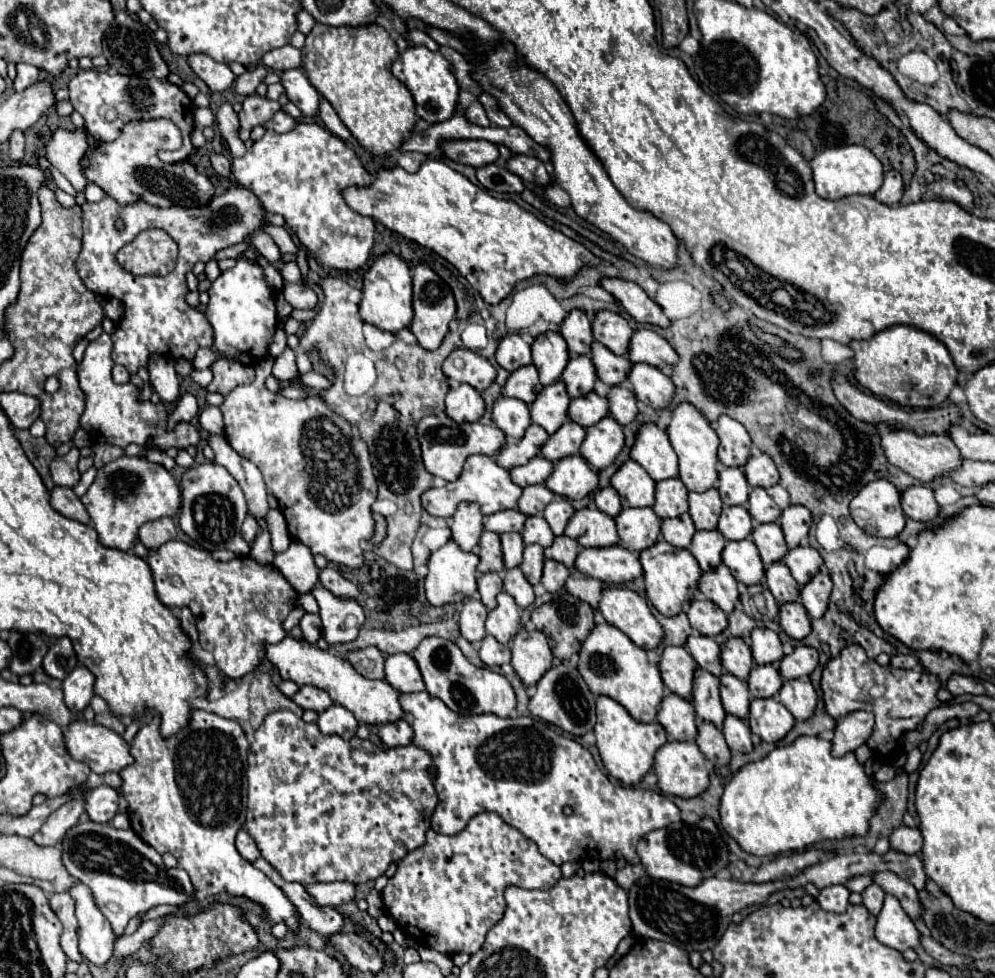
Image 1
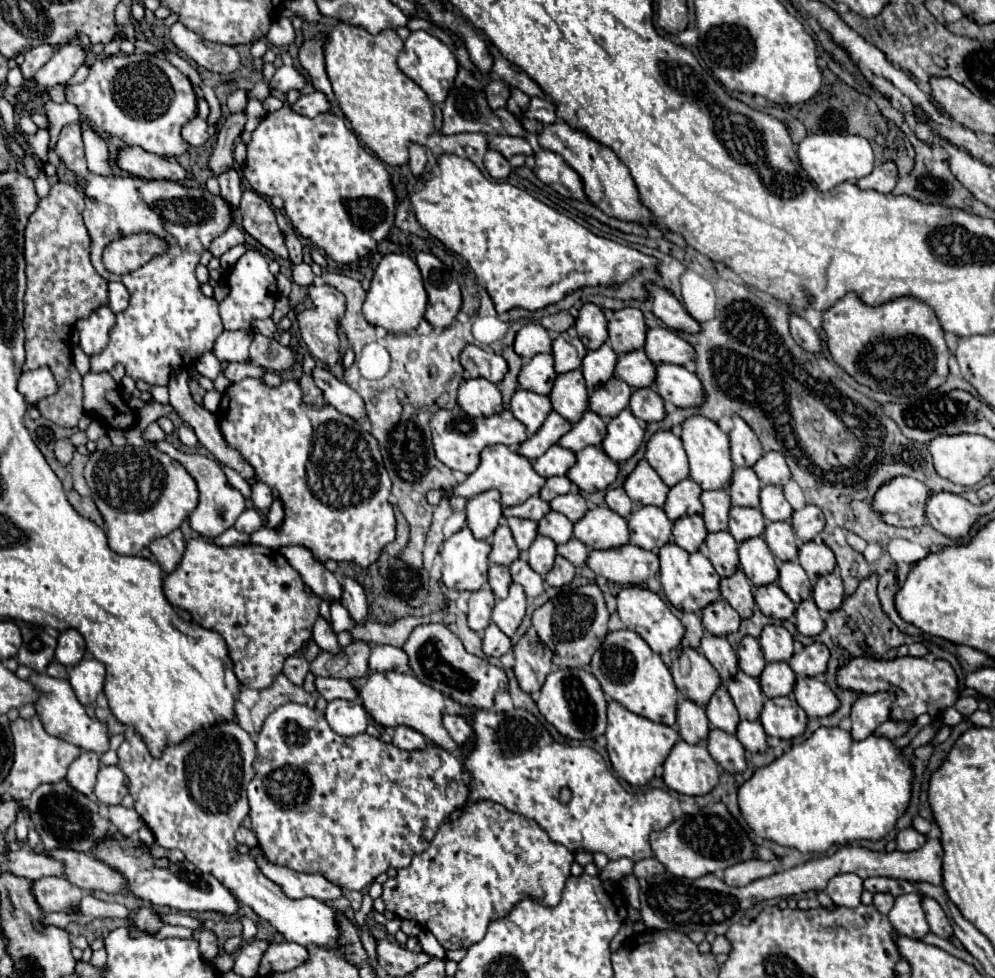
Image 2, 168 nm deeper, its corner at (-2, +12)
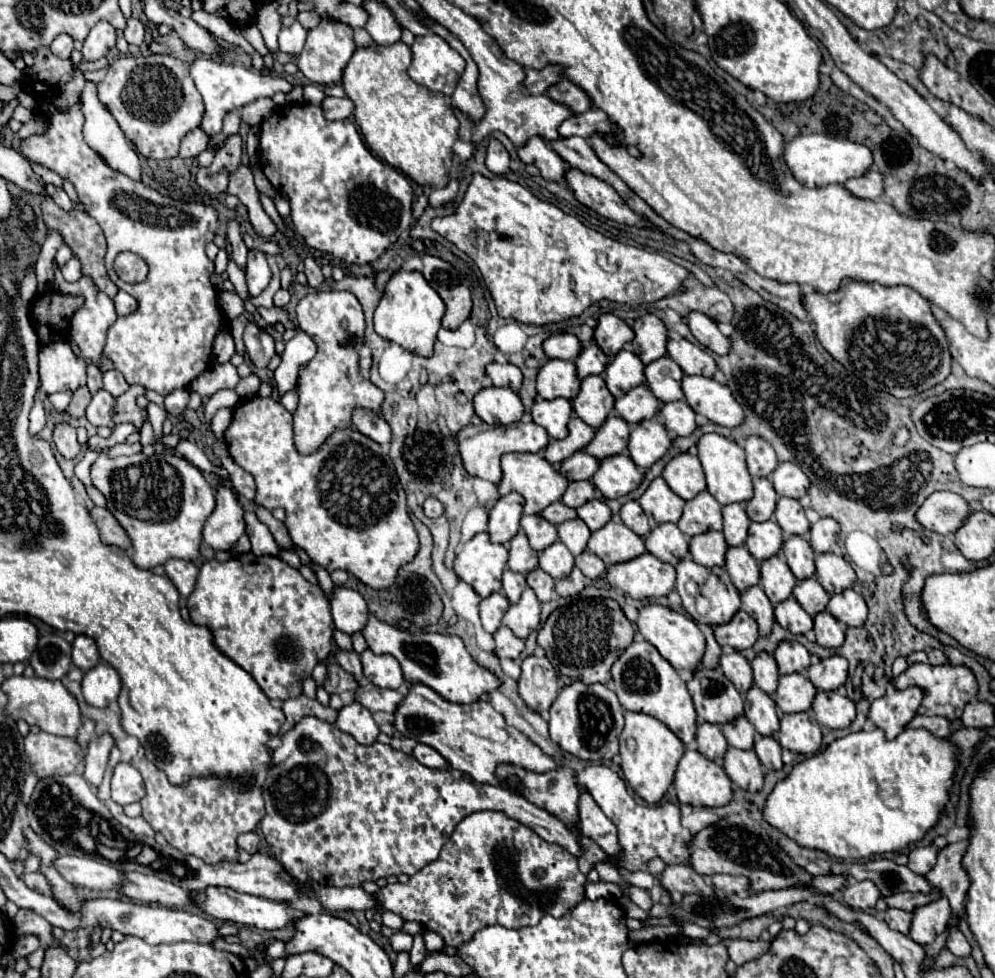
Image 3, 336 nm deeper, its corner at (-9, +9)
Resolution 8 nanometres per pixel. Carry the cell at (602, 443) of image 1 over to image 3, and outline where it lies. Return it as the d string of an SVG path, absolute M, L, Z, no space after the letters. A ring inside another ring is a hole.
M653 417L653 419L643 419L639 421L629 435L627 451L629 457L639 465L641 469L649 469L657 459L661 459L671 445L671 437L663 423Z

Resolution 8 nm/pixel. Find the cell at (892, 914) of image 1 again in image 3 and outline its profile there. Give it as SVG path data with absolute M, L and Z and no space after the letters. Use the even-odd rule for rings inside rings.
M939 897L927 905L913 909L913 921L909 937L919 945L931 945L937 935L945 931L945 925L951 919L951 907L945 897Z

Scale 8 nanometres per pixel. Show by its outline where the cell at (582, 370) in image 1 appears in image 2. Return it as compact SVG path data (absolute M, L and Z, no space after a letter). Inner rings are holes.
M608 344L600 346L598 350L590 350L582 362L582 374L586 378L586 386L590 392L600 388L600 384L606 384L616 370L618 354L608 348Z

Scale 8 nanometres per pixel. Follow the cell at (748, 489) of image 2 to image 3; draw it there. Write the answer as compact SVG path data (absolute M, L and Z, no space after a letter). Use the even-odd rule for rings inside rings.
M767 477L753 479L753 497L745 503L751 521L767 521L773 517L777 503L777 493Z

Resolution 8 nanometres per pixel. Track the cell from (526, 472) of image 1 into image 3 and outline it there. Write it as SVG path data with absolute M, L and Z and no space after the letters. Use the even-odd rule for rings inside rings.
M577 451L571 457L567 457L565 461L561 461L557 465L557 471L563 477L567 477L569 481L581 481L581 479L591 479L593 473L597 471L597 467L599 467L599 459L583 453L583 451Z

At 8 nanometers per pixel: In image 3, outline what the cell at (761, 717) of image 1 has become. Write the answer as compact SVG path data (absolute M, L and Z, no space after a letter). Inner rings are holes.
M811 711L783 715L775 737L781 743L781 747L793 753L813 755L821 747L821 727L813 719Z

